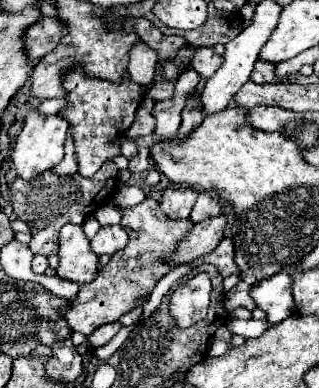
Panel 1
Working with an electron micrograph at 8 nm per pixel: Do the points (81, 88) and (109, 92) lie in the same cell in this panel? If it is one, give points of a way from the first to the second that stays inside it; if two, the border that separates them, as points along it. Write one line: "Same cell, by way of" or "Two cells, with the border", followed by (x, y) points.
Same cell, by way of (94, 88)

